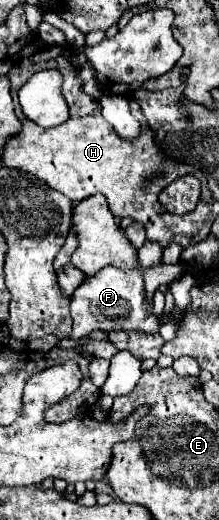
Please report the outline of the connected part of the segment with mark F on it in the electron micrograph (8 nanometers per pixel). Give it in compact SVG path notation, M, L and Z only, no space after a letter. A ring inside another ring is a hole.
M107 266L95 276L85 278L85 282L71 296L71 318L73 334L69 338L81 340L95 330L139 330L147 334L159 332L159 320L153 314L153 304L147 302L143 288L143 272L137 270L119 270Z

